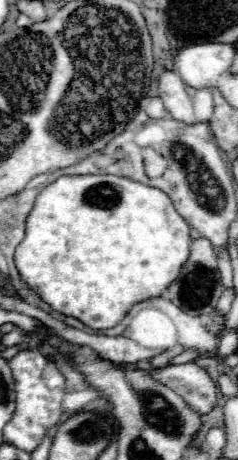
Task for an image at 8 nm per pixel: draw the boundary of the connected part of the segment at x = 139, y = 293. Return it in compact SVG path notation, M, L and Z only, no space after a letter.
M72 175L72 177L56 179L38 195L34 209L30 211L26 219L26 237L16 249L16 267L20 271L20 277L26 281L26 285L34 289L42 297L42 301L46 301L54 311L76 317L90 329L108 329L120 323L124 315L132 309L132 305L152 299L152 297L160 297L174 283L182 265L186 263L186 257L190 255L190 241L192 241L190 225L174 209L174 203L170 201L170 197L166 197L162 189L150 187L150 185L144 185L144 183L126 179L126 177L118 177L118 175Z

